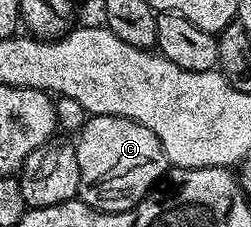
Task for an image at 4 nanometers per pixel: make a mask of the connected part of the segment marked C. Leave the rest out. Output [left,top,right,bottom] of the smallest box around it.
[74,115,167,211]

